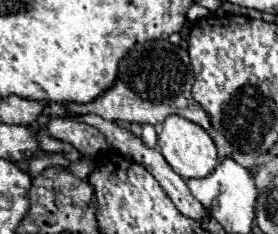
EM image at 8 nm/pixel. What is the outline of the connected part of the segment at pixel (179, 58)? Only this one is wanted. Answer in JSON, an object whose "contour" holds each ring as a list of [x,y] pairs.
{"contour":[[[154,40],[136,44],[130,52],[126,52],[126,56],[120,60],[116,82],[102,96],[88,104],[62,102],[62,106],[74,116],[98,114],[104,120],[126,120],[138,124],[162,124],[166,116],[178,114],[200,124],[204,130],[210,130],[208,114],[192,98],[192,84],[194,72],[190,68],[188,50],[180,44],[172,44],[170,40]]]}

